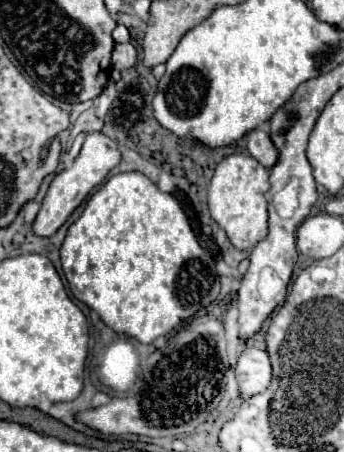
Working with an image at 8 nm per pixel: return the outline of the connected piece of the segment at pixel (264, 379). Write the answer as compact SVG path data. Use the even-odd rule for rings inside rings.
M261 348L243 350L235 368L235 376L241 398L249 398L263 392L271 382L271 362L267 352Z

